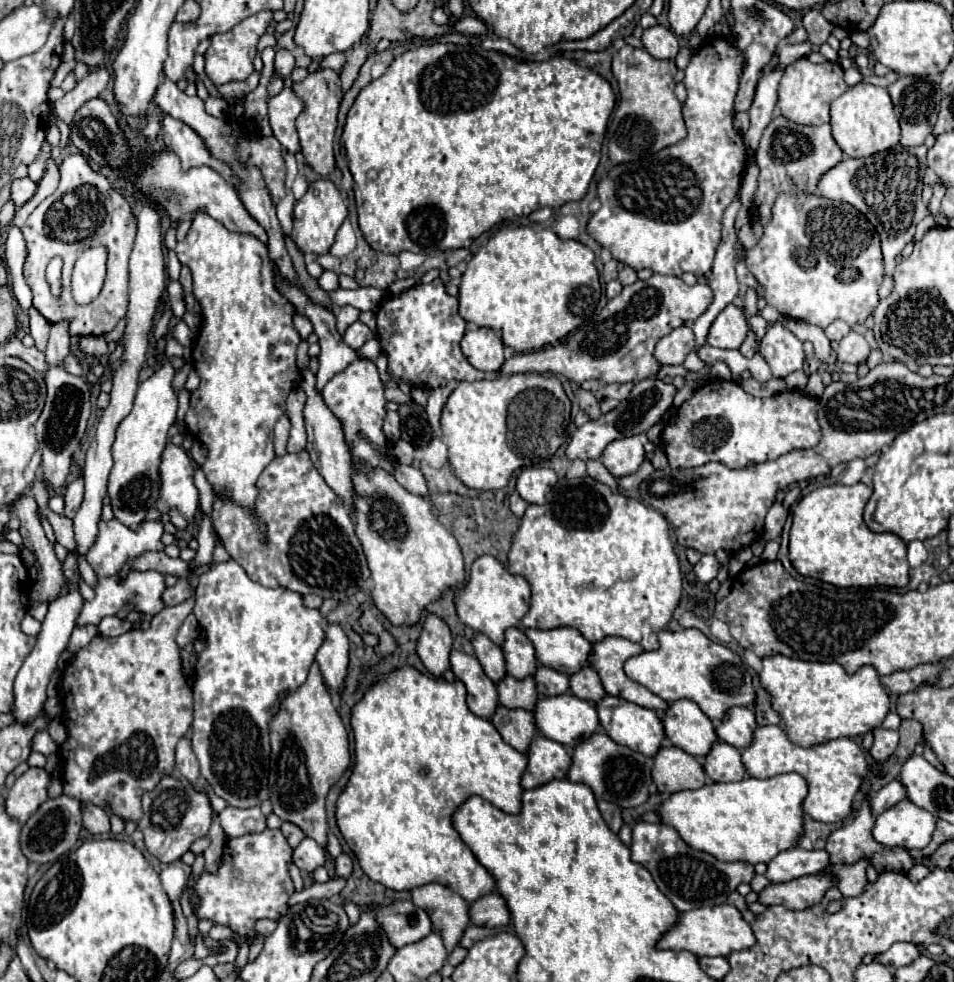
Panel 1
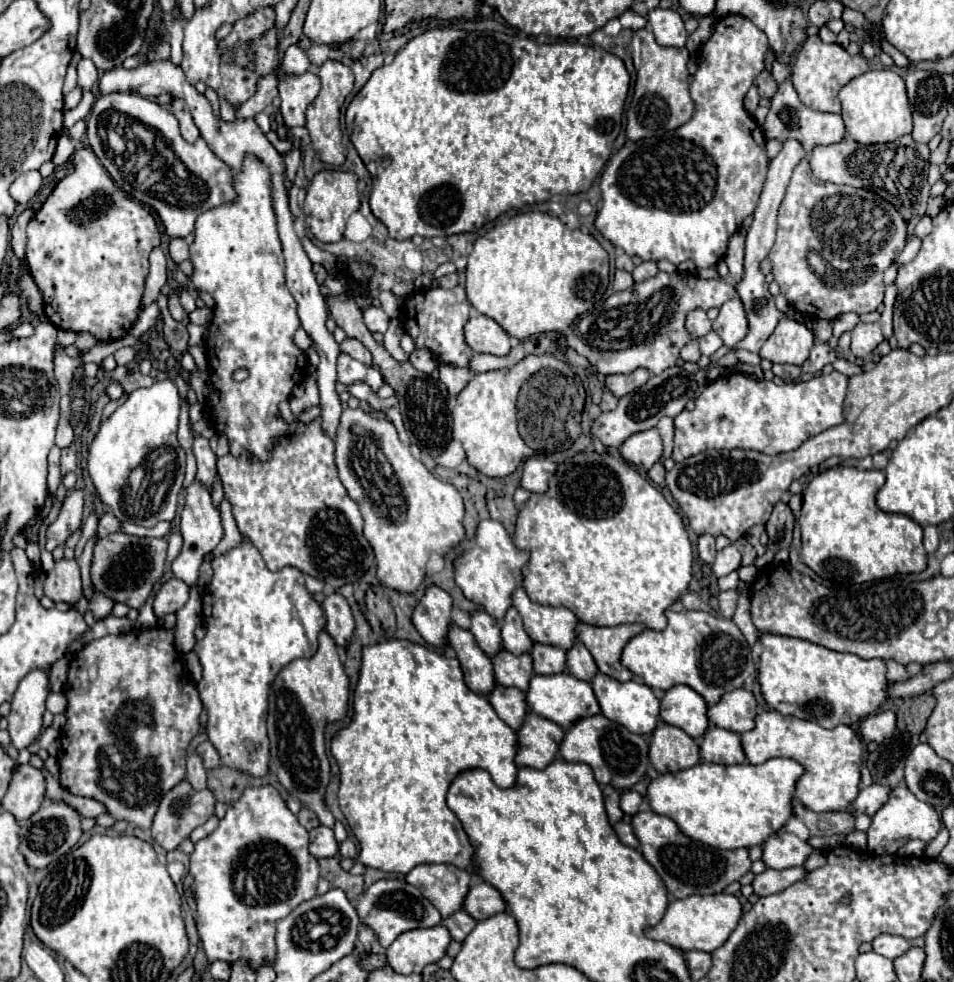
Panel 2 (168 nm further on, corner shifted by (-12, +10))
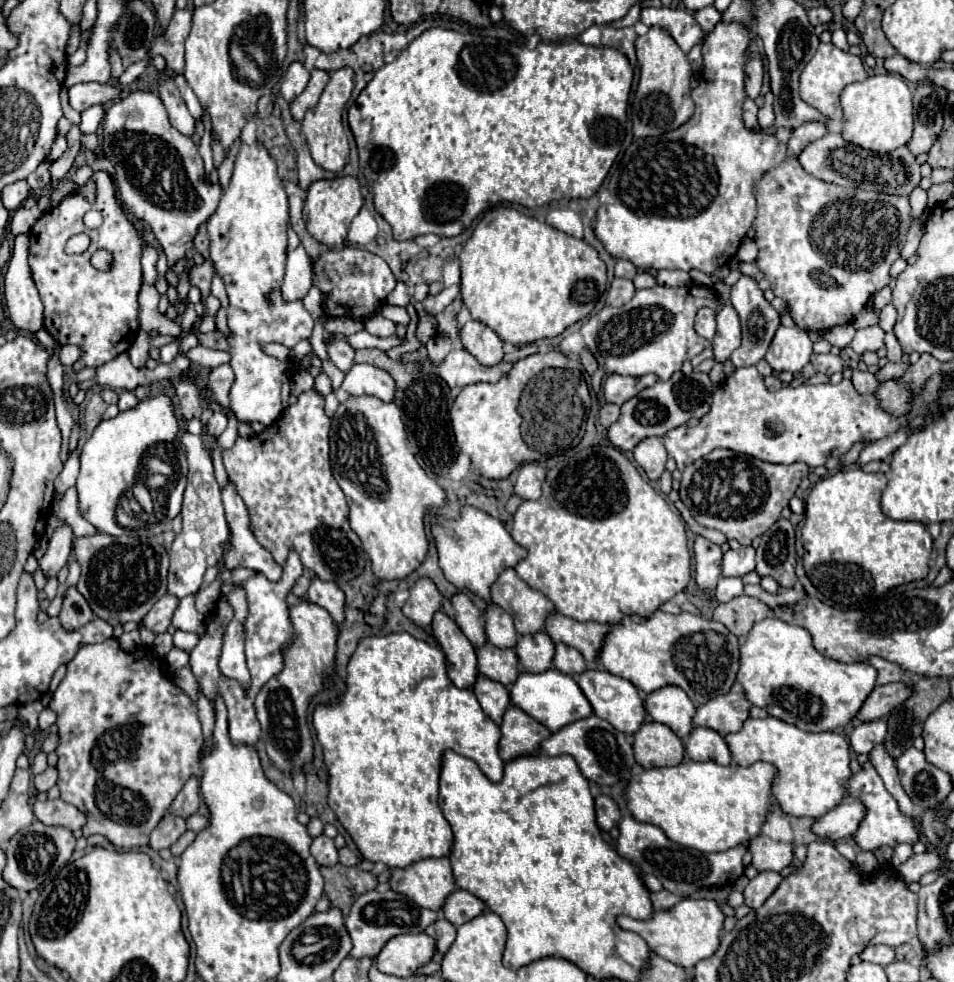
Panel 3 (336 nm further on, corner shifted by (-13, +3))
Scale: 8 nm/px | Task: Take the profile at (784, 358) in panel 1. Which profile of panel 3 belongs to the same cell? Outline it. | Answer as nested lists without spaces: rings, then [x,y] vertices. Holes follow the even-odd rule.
[[[780,325],[774,343],[766,353],[766,361],[772,365],[774,371],[792,371],[798,373],[810,361],[812,355],[812,341],[808,333],[800,327],[784,327]]]

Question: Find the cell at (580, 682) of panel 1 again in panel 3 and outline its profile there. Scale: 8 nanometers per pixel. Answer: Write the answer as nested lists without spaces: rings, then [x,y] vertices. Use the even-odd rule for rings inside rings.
[[[556,643],[556,655],[554,655],[552,663],[558,671],[564,671],[566,675],[572,675],[572,677],[586,671],[586,663],[584,663],[584,657],[580,655],[580,651],[576,651],[574,647],[568,647],[564,643]]]

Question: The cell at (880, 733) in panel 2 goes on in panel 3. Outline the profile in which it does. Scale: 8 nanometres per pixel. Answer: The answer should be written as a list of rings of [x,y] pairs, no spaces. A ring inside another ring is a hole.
[[[868,721],[858,723],[850,735],[850,745],[856,753],[870,753],[878,743],[882,743],[886,737],[886,721]]]

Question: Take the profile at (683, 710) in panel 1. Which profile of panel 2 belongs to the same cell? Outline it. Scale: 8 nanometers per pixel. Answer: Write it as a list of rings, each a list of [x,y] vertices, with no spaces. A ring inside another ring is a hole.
[[[673,686],[661,698],[661,720],[699,740],[709,728],[707,702],[689,686]]]

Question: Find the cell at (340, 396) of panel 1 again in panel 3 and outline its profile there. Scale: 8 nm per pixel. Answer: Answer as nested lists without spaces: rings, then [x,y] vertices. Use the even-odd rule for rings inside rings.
[[[328,333],[326,345],[328,345],[328,355],[332,363],[346,373],[354,363],[354,349],[350,347],[350,343],[346,343],[346,337],[338,333]]]

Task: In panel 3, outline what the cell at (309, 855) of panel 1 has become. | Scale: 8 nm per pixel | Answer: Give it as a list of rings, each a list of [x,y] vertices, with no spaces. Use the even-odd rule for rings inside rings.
[[[320,835],[312,841],[312,857],[318,861],[318,865],[336,865],[338,863],[338,849],[334,847],[334,841],[326,835]]]

